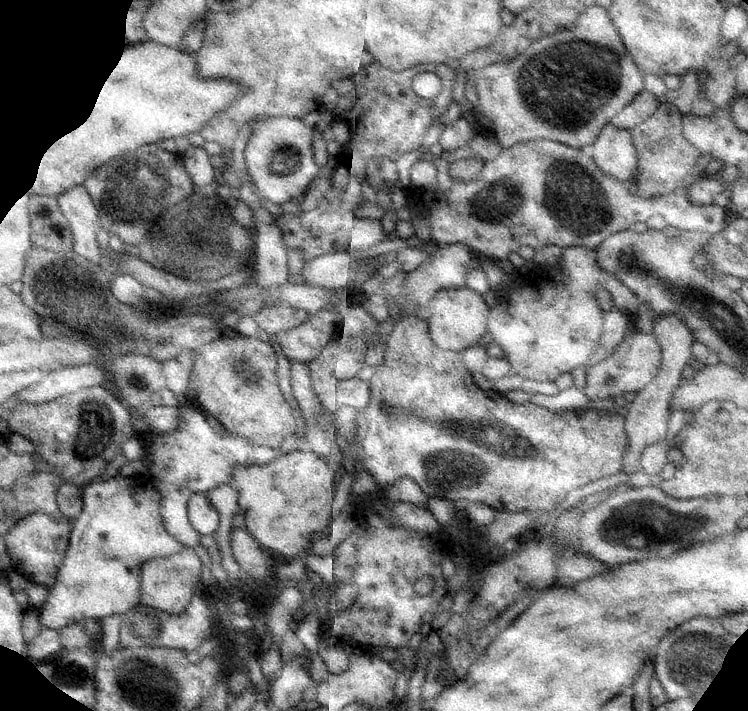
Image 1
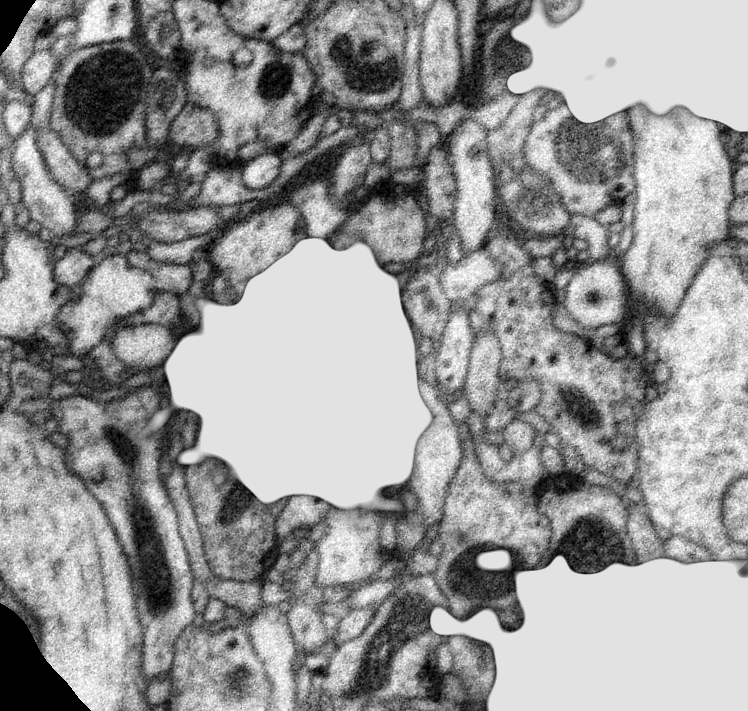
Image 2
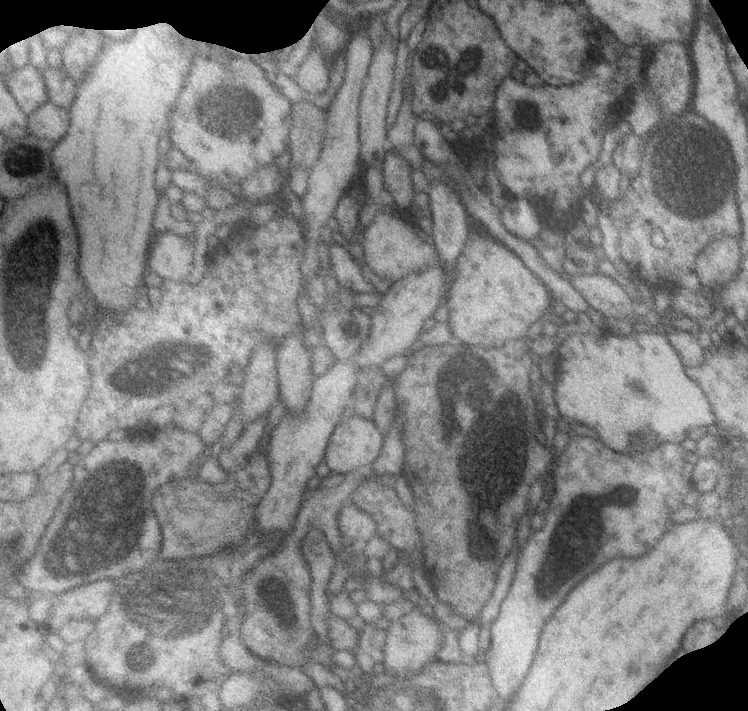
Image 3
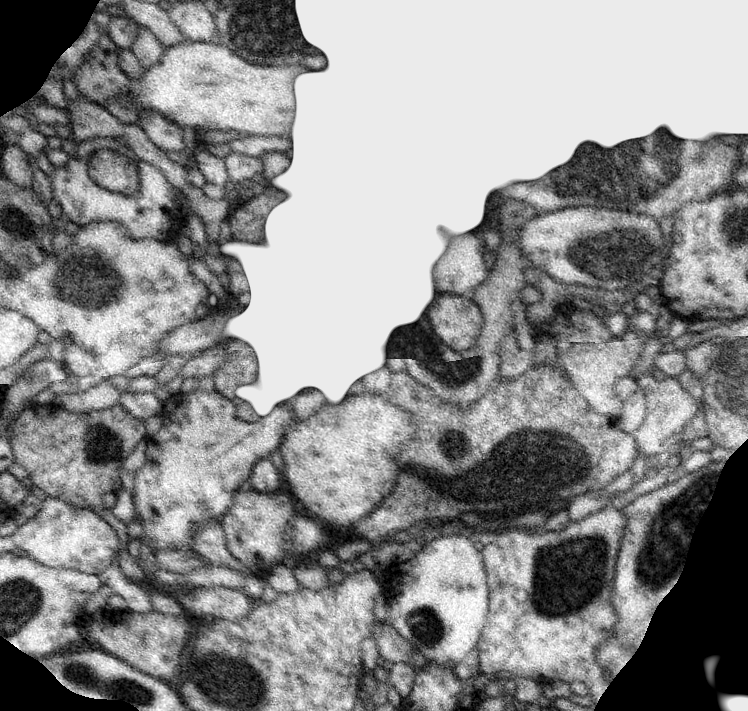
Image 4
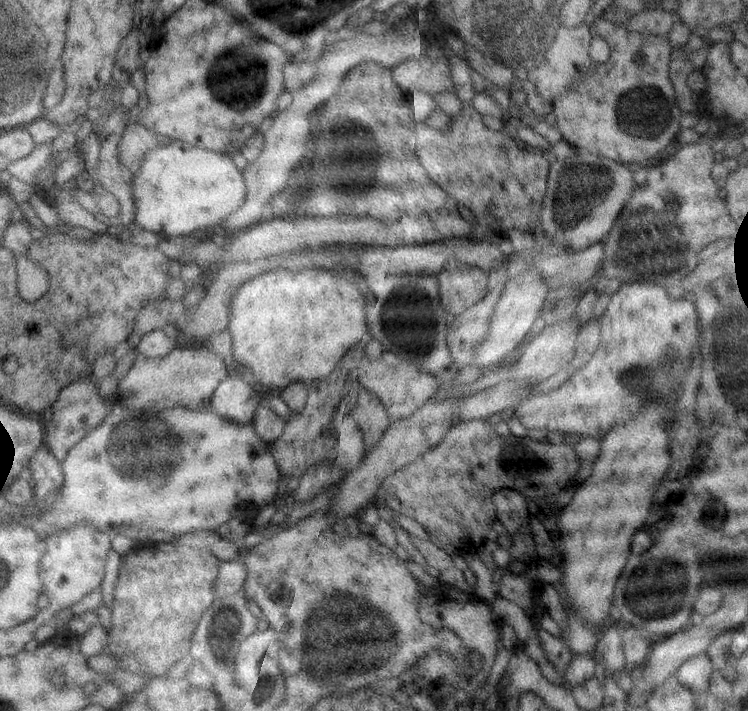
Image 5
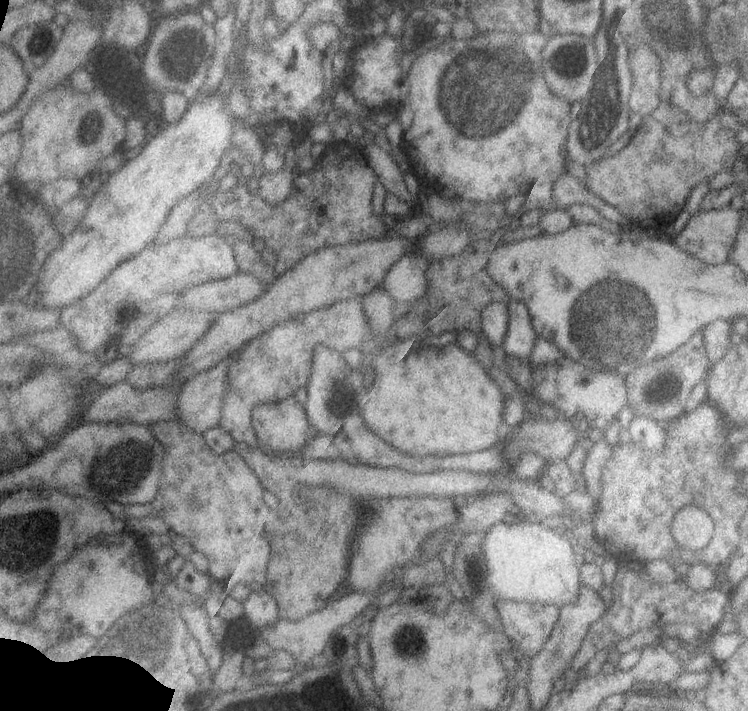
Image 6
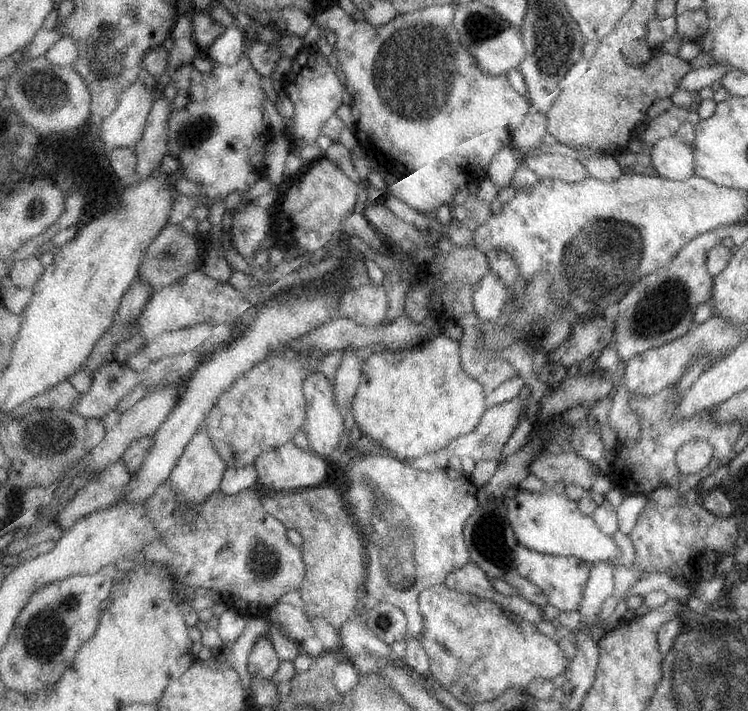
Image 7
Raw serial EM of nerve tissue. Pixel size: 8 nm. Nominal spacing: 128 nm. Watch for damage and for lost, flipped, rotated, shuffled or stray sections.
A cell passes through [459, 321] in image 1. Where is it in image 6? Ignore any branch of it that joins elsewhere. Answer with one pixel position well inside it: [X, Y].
[283, 428]

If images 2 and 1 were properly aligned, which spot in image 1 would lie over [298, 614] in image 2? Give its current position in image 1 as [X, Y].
[642, 376]

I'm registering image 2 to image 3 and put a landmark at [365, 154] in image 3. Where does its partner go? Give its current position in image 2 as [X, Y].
[441, 154]

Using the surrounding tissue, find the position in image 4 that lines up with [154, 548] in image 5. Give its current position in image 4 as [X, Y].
[113, 472]

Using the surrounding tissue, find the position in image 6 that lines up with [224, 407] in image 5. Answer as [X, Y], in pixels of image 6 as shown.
[531, 344]

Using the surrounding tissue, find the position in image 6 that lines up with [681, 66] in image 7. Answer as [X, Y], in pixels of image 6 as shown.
[746, 145]

